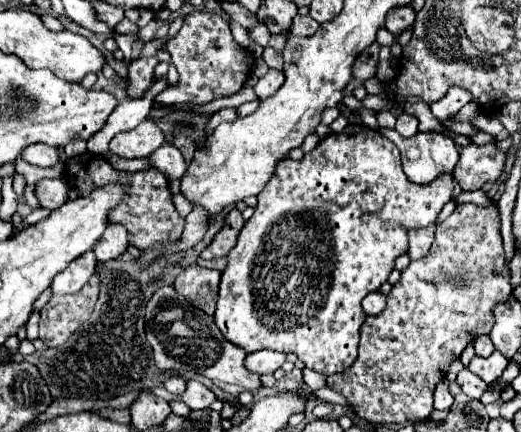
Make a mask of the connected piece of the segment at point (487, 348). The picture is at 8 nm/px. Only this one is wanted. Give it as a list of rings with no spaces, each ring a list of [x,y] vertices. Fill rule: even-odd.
[[[482,335],[482,337],[476,339],[474,349],[476,349],[476,355],[478,355],[478,357],[488,357],[488,355],[492,355],[494,345],[492,345],[492,341],[490,341],[488,335]]]

